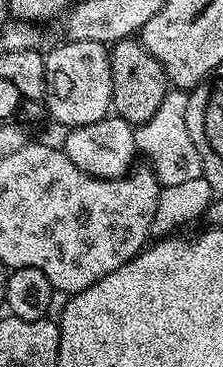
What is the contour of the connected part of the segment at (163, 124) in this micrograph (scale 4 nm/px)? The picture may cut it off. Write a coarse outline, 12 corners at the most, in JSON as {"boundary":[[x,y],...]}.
{"boundary":[[169,89],[134,129],[161,187],[204,177],[186,129],[189,91]]}

